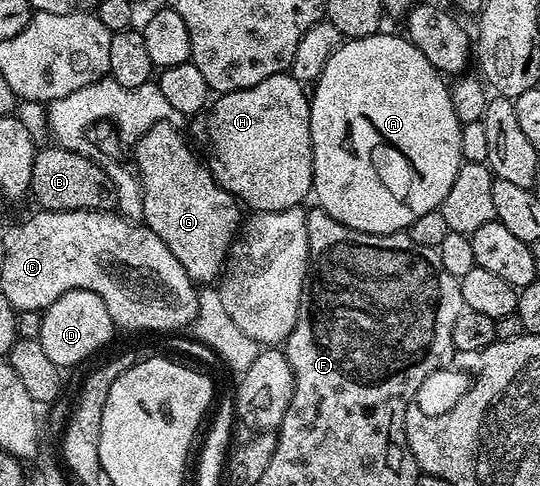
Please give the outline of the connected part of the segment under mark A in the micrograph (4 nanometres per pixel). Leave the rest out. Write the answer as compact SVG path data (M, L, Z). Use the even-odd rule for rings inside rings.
M379 31L371 37L355 37L343 40L342 46L328 59L324 71L312 85L310 97L310 134L314 148L314 187L313 196L318 196L317 204L328 215L332 215L349 229L358 229L361 233L397 233L409 230L410 224L420 215L435 212L448 195L448 187L452 187L452 179L456 179L456 171L461 167L463 159L460 151L460 131L463 124L459 121L452 107L450 91L443 74L424 59L424 55L405 36L393 37L387 31Z

